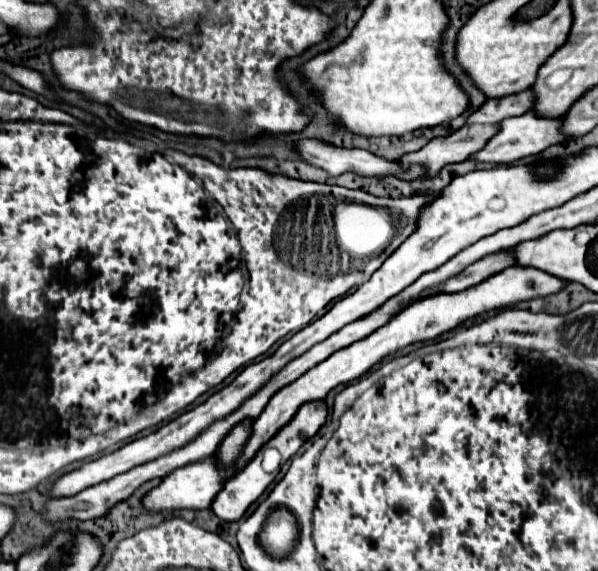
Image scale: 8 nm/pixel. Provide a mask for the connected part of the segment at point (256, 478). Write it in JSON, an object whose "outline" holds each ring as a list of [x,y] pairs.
{"outline":[[[258,452],[254,460],[250,460],[248,466],[234,476],[234,480],[228,480],[226,488],[216,496],[212,504],[212,510],[218,518],[226,522],[240,520],[250,504],[256,502],[274,482],[276,474],[266,474],[264,470],[260,470],[260,464],[262,452]]]}

